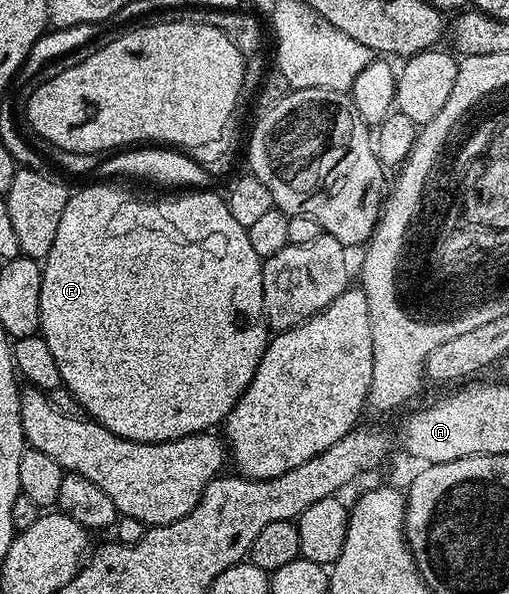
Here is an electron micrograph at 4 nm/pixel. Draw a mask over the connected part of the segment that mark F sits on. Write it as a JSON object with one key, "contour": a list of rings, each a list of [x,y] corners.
{"contour":[[[101,181],[94,183],[93,186],[84,186],[81,190],[73,189],[69,193],[66,212],[62,212],[62,220],[58,224],[58,232],[54,236],[54,248],[50,248],[47,258],[43,259],[42,262],[44,272],[42,276],[42,316],[40,317],[38,333],[41,338],[46,340],[46,344],[50,344],[50,352],[58,363],[61,383],[78,399],[83,413],[91,421],[100,423],[101,426],[105,426],[110,432],[114,432],[120,438],[125,438],[131,442],[169,442],[182,436],[203,434],[211,431],[223,423],[224,419],[228,417],[228,413],[234,408],[236,401],[246,392],[250,380],[254,380],[254,372],[258,368],[258,364],[262,360],[262,356],[266,352],[270,341],[270,327],[264,320],[264,293],[262,292],[264,267],[262,259],[258,256],[258,252],[254,252],[254,247],[250,244],[250,236],[245,226],[238,224],[238,220],[234,220],[234,216],[230,216],[230,208],[227,201],[221,195],[219,198],[216,194],[207,194],[209,192],[207,189],[196,188],[191,192],[177,193],[175,195],[177,198],[143,198],[142,195],[135,194],[134,191],[127,190],[124,186],[115,186],[117,184],[115,181]]]}

